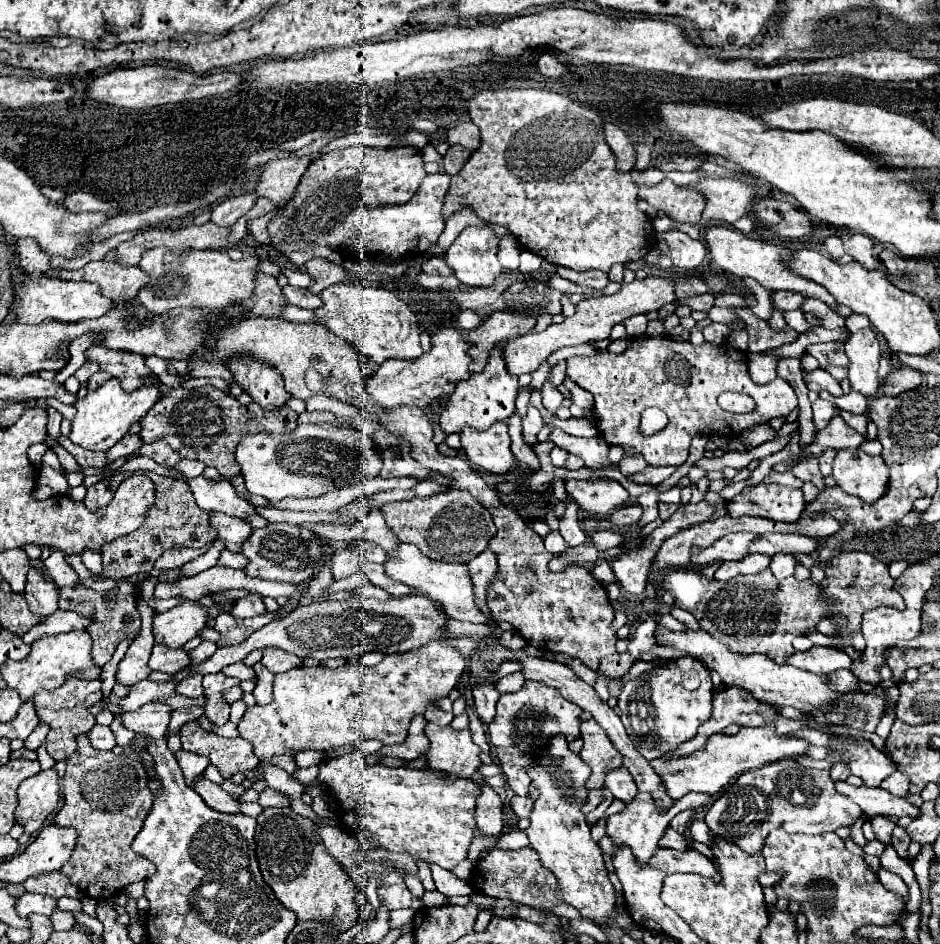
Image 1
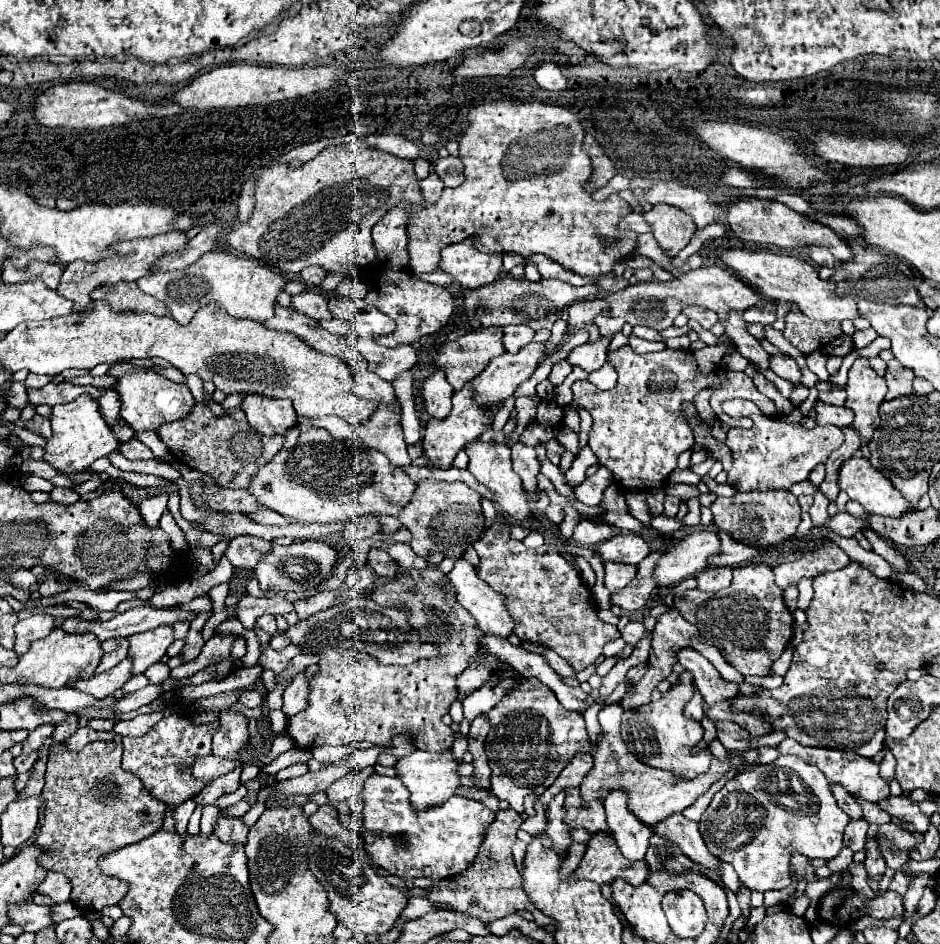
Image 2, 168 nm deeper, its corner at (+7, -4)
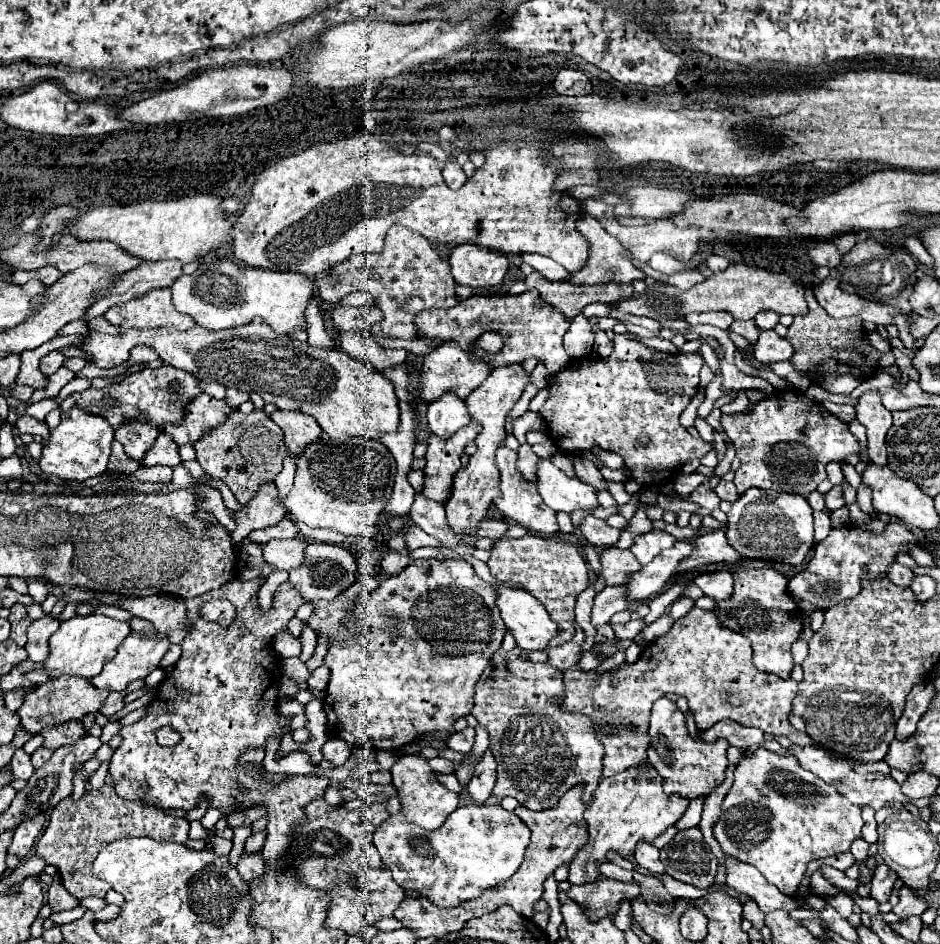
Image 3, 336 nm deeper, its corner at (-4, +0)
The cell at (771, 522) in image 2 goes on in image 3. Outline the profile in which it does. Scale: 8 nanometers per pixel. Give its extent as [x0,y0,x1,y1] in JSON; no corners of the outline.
[727,488,813,564]

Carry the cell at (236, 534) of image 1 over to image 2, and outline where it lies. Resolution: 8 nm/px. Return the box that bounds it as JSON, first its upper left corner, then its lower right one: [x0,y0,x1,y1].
[226,536,272,570]

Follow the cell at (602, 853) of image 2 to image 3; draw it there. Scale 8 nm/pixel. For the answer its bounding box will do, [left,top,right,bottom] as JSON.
[567,877,641,920]

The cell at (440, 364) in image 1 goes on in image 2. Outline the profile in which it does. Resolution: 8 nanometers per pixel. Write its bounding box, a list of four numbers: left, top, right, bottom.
[422,372,454,420]

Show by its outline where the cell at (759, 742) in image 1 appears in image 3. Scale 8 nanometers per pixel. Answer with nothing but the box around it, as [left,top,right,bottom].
[567,764,687,884]

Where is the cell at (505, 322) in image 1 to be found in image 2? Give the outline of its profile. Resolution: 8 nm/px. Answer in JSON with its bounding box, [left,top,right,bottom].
[434,326,504,390]

